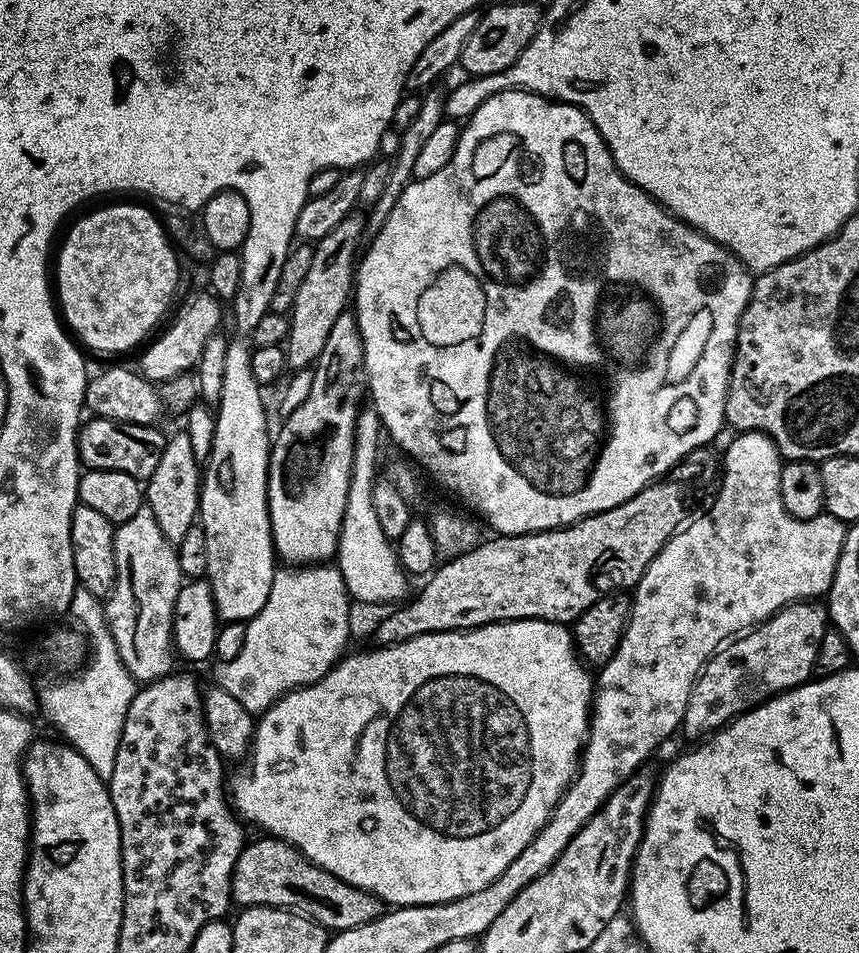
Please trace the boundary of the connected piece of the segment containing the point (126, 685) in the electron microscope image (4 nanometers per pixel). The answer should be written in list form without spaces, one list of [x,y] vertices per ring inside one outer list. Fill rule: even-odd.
[[[77,590],[72,599],[70,616],[77,620],[75,621],[77,625],[84,624],[80,626],[82,626],[85,637],[90,639],[90,659],[86,666],[81,667],[75,674],[61,675],[64,676],[61,680],[56,680],[53,684],[46,685],[44,689],[42,687],[39,689],[39,711],[65,736],[61,737],[68,747],[78,750],[78,754],[82,754],[82,758],[86,758],[86,762],[94,766],[94,774],[98,774],[101,780],[107,782],[114,774],[114,758],[118,758],[118,746],[122,726],[126,722],[126,710],[130,710],[130,702],[136,697],[138,681],[130,674],[130,670],[126,670],[118,654],[118,646],[114,642],[112,631],[108,629],[108,619],[104,617],[101,597]]]

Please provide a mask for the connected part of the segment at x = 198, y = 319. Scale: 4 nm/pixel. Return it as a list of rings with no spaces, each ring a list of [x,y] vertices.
[[[211,294],[192,296],[176,312],[172,325],[149,346],[138,365],[139,371],[153,382],[163,382],[195,369],[200,355],[211,336],[217,335],[220,324],[221,301]]]

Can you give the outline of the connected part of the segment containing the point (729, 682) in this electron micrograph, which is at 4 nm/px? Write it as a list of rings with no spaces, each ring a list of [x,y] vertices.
[[[797,602],[787,604],[751,630],[725,643],[715,656],[708,659],[699,676],[691,681],[692,693],[686,696],[688,705],[682,732],[692,742],[699,741],[781,692],[808,683],[816,668],[818,642],[822,642],[822,634],[829,628],[830,621],[823,603]]]

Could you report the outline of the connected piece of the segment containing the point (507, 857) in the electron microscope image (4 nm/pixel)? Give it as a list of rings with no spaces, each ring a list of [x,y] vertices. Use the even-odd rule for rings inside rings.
[[[506,620],[503,624],[486,624],[482,628],[470,628],[462,632],[431,632],[401,644],[376,646],[373,649],[373,652],[360,652],[357,656],[345,655],[343,659],[333,664],[332,669],[318,682],[286,693],[280,699],[275,700],[266,711],[259,713],[258,719],[254,724],[250,749],[252,776],[236,776],[233,780],[231,777],[230,803],[237,816],[247,821],[249,825],[251,825],[250,823],[257,824],[264,831],[261,833],[277,840],[287,840],[307,860],[317,864],[322,870],[334,874],[342,882],[346,882],[350,886],[371,892],[373,896],[378,897],[385,905],[445,904],[454,898],[462,898],[466,894],[474,894],[499,878],[506,870],[506,866],[510,866],[510,862],[514,862],[514,858],[518,858],[518,854],[522,854],[522,850],[526,850],[526,846],[538,834],[538,830],[542,830],[542,826],[550,818],[552,809],[559,802],[561,794],[568,789],[569,784],[572,782],[572,777],[576,775],[580,754],[588,735],[588,721],[590,719],[592,694],[594,691],[593,673],[588,673],[591,671],[586,667],[584,661],[580,659],[571,631],[565,625],[557,624],[555,620]]]

